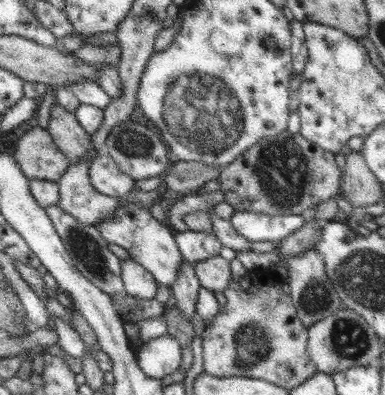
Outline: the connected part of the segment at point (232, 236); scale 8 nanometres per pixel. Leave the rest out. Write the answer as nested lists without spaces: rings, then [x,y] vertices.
[[[213,209],[207,211],[212,221],[212,233],[222,243],[222,245],[231,247],[237,252],[253,252],[265,253],[274,250],[275,244],[273,241],[249,241],[240,233],[235,231],[230,220],[219,218]]]

